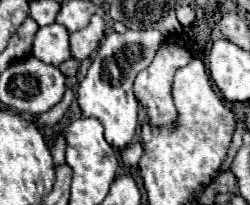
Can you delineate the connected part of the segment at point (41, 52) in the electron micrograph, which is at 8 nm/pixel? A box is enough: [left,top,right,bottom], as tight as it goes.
[32,23,70,67]

